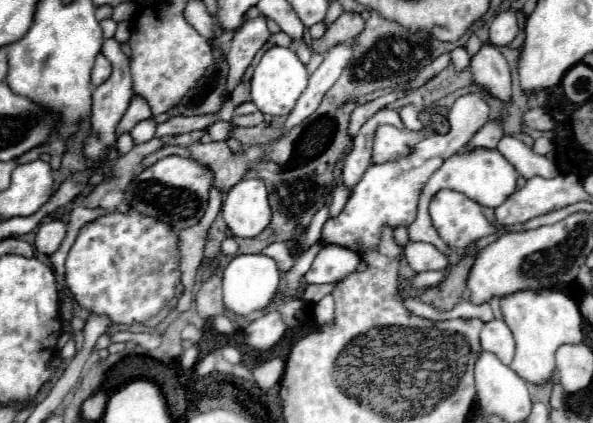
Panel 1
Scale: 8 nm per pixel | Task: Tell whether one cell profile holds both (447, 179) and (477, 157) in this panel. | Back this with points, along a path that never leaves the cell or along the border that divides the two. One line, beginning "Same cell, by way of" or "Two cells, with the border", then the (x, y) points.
Same cell, by way of (463, 173)

